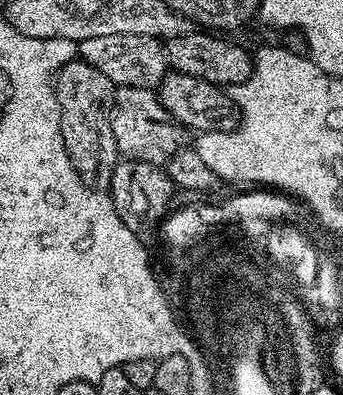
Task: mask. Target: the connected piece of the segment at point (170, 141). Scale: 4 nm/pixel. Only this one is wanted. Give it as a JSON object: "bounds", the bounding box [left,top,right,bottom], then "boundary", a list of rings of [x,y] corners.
{"bounds":[112,87,186,165],"boundary":[[[116,87],[112,102],[112,128],[116,150],[124,159],[141,159],[144,163],[164,165],[174,152],[185,146],[186,128],[166,113],[157,92],[146,87]]]}

